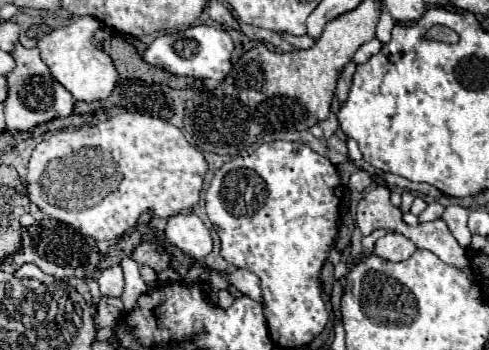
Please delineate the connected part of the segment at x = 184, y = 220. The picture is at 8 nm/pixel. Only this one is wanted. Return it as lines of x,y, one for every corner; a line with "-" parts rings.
179,214
169,218
163,240
169,246
179,248
183,254
195,260
203,260
213,248
209,230
203,226
203,222
195,214
189,214
189,216

